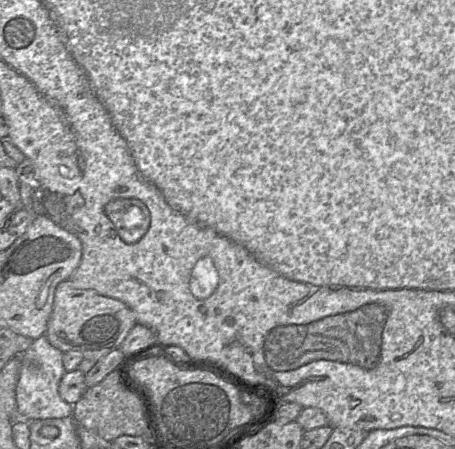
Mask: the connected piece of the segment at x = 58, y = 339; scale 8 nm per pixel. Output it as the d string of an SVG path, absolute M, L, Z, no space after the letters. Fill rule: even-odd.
M67 279L56 287L53 308L45 335L49 343L63 353L78 351L85 359L97 362L109 352L117 349L136 323L133 312L120 300L100 295L92 289L75 288Z

